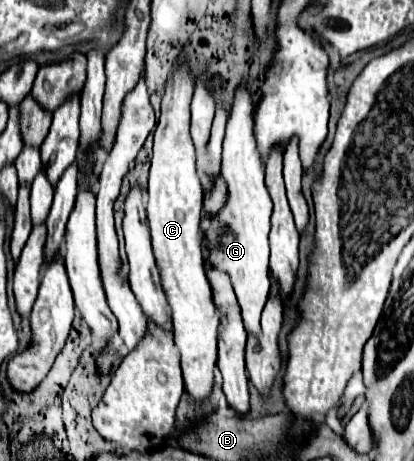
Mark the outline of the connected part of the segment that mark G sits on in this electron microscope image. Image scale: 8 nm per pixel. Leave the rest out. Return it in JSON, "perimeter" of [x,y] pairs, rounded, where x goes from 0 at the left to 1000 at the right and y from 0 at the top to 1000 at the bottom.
{"perimeter":[[[580,189],[565,215],[565,232],[556,258],[546,267],[541,328],[536,328],[536,362],[531,380],[546,393],[551,432],[541,449],[512,471],[488,479],[488,505],[502,531],[493,536],[493,562],[527,588],[556,601],[565,636],[575,644],[580,683],[589,696],[589,714],[609,731],[628,731],[628,679],[643,662],[652,636],[647,605],[647,505],[652,505],[652,471],[657,471],[657,432],[647,423],[638,397],[638,367],[628,341],[618,332],[618,306],[609,297],[609,215],[594,189]]]}

